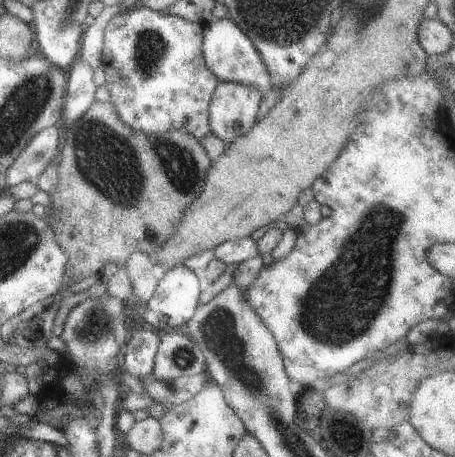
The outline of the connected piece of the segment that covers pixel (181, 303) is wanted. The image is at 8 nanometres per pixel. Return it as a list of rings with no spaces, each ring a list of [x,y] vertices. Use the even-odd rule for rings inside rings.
[[[184,265],[172,267],[158,282],[152,297],[147,301],[144,320],[165,330],[184,325],[199,306],[198,298],[204,285],[200,272],[191,271]]]

